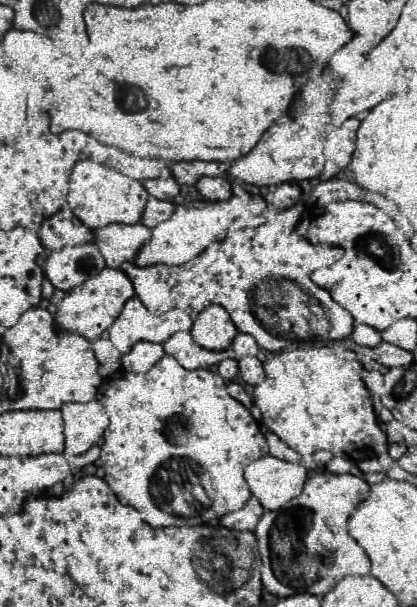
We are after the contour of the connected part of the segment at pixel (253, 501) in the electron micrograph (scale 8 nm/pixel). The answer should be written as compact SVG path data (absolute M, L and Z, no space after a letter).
M250 497L248 503L242 509L224 515L220 519L220 525L236 529L236 531L254 531L254 527L258 525L262 513L264 513L264 507L258 503L256 497Z

